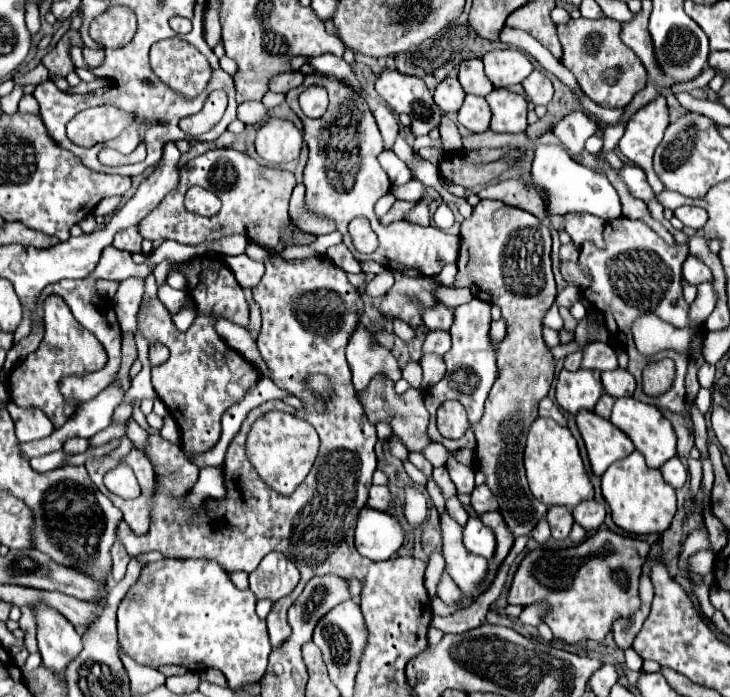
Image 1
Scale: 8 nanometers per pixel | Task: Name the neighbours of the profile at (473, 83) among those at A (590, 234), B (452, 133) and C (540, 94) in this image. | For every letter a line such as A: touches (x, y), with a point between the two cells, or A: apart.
A: apart
B: apart
C: apart

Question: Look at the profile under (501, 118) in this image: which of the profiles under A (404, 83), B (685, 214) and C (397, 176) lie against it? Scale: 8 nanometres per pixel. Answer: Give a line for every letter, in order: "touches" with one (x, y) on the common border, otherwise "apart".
A: apart
B: apart
C: apart

